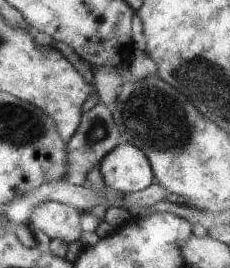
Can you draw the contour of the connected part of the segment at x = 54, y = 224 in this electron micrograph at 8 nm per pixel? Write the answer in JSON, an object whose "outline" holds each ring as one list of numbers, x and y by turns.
{"outline":[[46,201,34,207,27,225,33,230,40,230,49,239,60,239,67,245,78,241,82,234,79,223,80,212,71,206,56,201]]}

